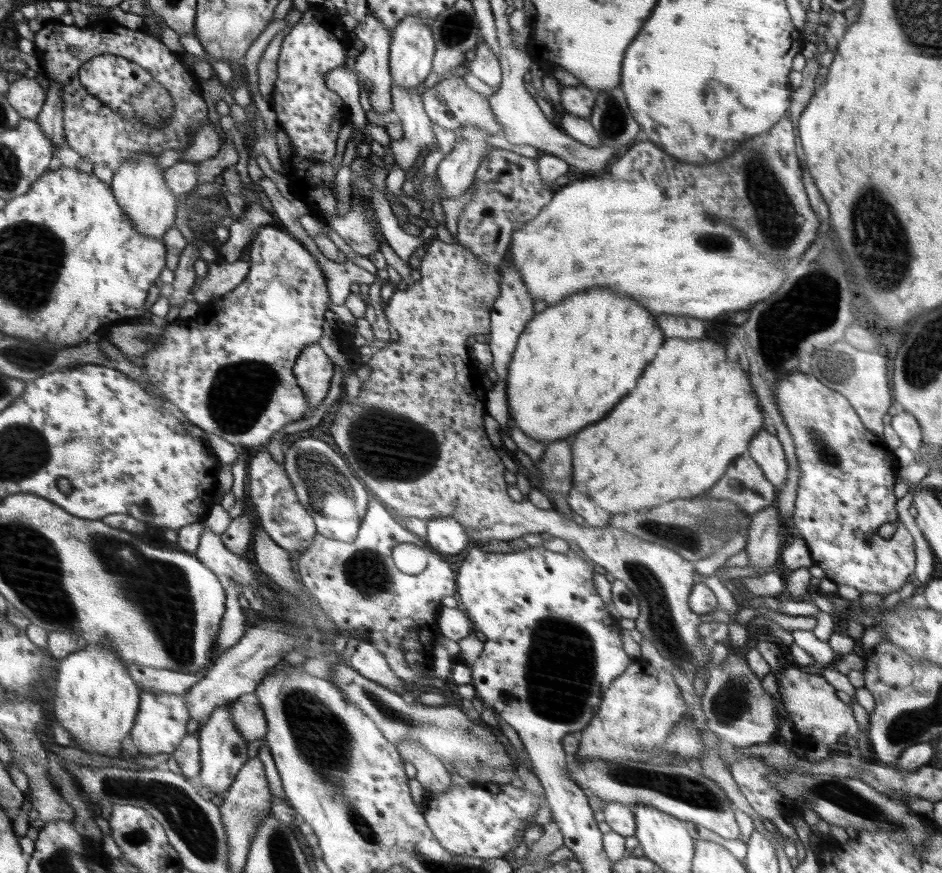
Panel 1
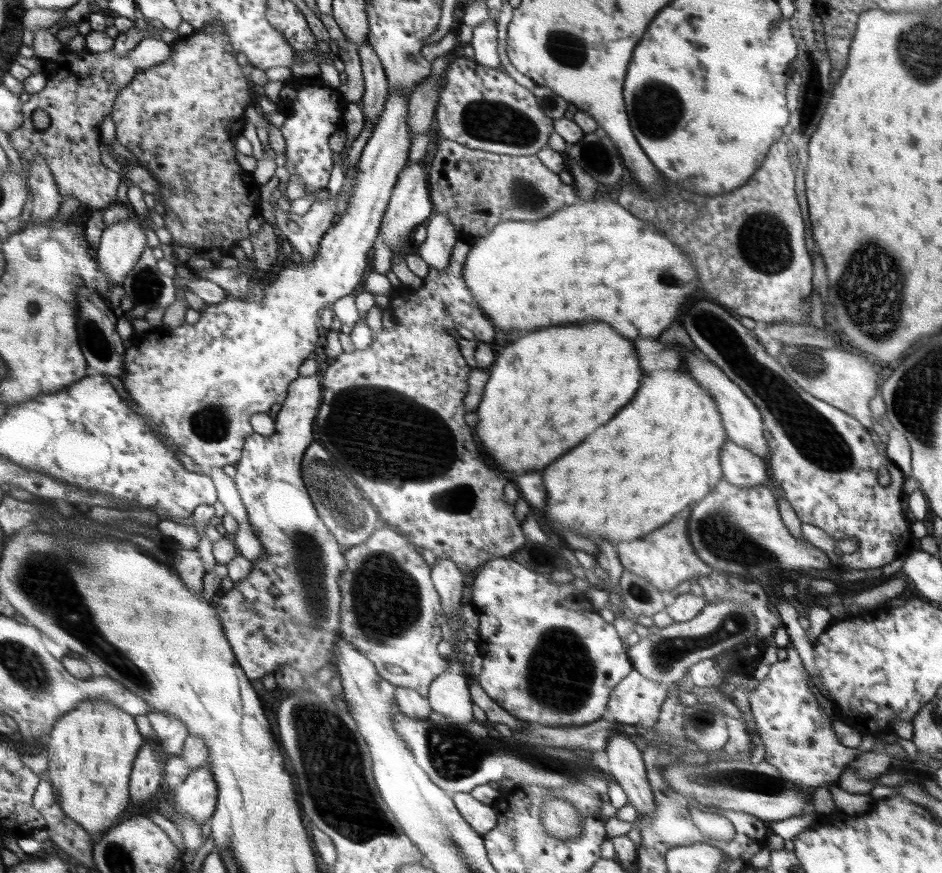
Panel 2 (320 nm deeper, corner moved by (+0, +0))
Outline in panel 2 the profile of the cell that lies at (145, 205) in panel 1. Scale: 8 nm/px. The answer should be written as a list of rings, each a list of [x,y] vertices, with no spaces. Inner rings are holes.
[[[132,215],[128,220],[106,227],[98,246],[98,263],[103,274],[116,283],[120,291],[127,274],[139,262],[143,250],[147,248],[144,225],[150,222]]]

